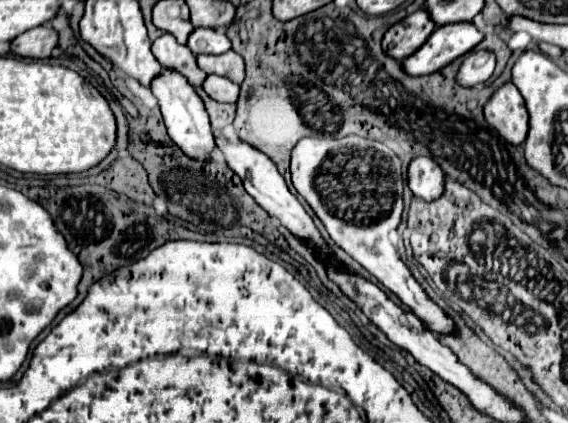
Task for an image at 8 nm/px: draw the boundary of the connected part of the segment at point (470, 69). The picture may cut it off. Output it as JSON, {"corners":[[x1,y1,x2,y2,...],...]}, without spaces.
{"corners":[[472,50,466,54,460,72,458,72,458,84,462,86,478,86,484,84,496,66,496,56,490,50]]}

